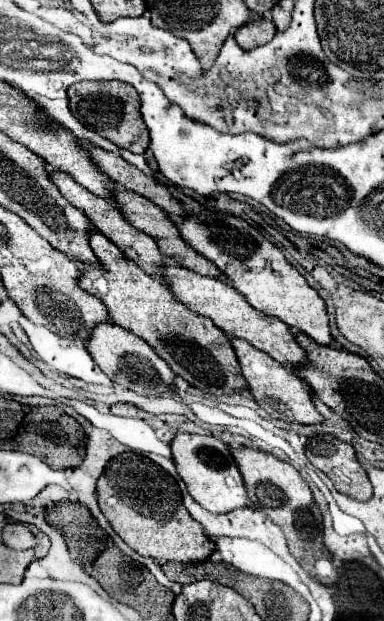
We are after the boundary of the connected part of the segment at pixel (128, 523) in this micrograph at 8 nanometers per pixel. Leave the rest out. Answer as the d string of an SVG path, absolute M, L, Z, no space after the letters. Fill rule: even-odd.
M121 453L113 457L97 481L97 495L99 507L113 529L143 557L193 563L209 559L215 551L215 543L187 513L177 481L143 455Z

